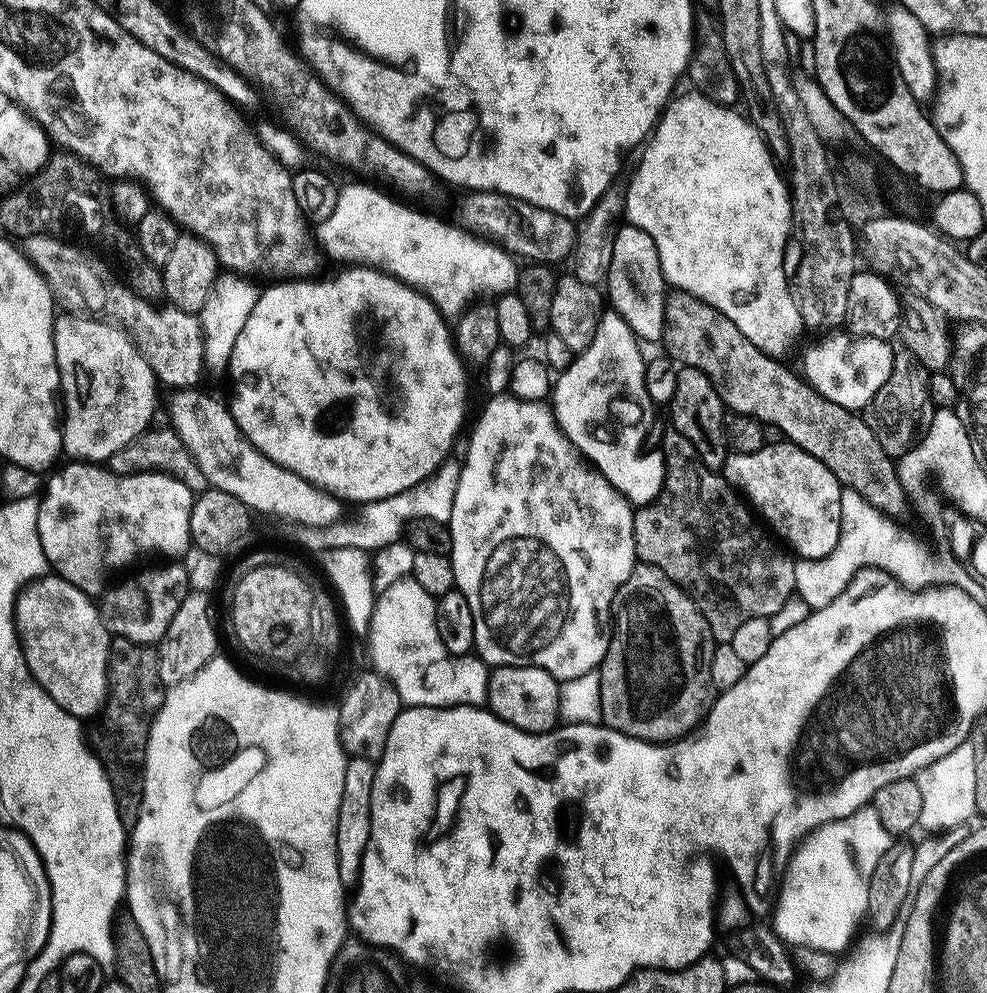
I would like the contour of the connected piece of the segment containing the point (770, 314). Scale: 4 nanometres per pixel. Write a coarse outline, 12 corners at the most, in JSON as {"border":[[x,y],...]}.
{"border":[[669,100],[623,193],[664,279],[802,329],[794,204],[747,115]]}

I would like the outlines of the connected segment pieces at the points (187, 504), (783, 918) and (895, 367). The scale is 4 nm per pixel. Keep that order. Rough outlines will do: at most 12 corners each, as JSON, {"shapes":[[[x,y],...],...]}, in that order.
{"shapes":[[[68,462],[39,497],[49,569],[100,568],[190,548],[194,494],[162,472]],[[870,806],[809,833],[774,900],[789,946],[840,954],[894,838]],[[897,351],[862,409],[878,446],[907,457],[930,430],[928,367]]]}

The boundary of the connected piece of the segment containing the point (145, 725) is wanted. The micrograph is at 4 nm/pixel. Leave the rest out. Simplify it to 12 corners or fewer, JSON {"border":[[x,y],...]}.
{"border":[[155,647],[108,653],[104,759],[126,830],[142,810],[148,735],[164,704]]}

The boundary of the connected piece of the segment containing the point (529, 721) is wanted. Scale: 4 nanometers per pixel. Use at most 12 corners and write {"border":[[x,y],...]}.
{"border":[[538,666],[493,667],[486,707],[523,732],[560,720],[560,685]]}

